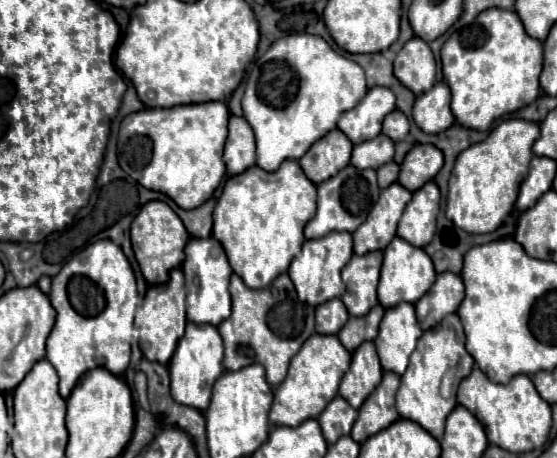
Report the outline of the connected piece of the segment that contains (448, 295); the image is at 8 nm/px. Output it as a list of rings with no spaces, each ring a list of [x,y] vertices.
[[[440,273],[434,287],[414,305],[420,327],[426,331],[442,321],[448,313],[454,313],[464,299],[464,285],[456,273]]]

